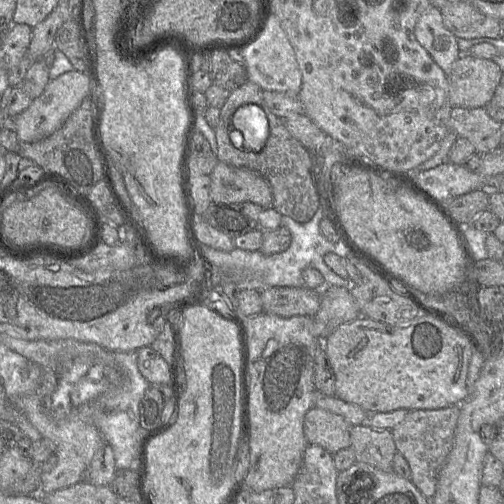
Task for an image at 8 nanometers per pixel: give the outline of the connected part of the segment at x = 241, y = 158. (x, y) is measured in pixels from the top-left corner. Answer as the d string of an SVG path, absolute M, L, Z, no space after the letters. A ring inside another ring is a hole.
M247 80L231 91L226 102L220 108L219 122L215 131L217 141L216 157L219 162L233 167L247 168L260 174L268 182L273 196L273 207L281 214L299 223L312 219L320 206L319 193L313 184L313 164L311 152L295 139L285 127L283 120L267 107L263 100L263 89ZM243 105L257 105L266 115L269 136L259 152L248 152L235 147L229 137L229 123L234 112Z

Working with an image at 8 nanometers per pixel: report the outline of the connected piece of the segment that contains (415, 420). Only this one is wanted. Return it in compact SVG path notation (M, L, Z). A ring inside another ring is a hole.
M460 405L433 410L411 410L406 418L391 430L397 452L409 464L411 482L427 499L431 499L435 494L438 475L453 446L459 415Z

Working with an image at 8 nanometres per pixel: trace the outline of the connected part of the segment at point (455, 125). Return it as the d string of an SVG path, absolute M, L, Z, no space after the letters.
M454 107L449 128L458 137L469 140L478 154L487 154L501 146L501 123L494 121L485 107Z

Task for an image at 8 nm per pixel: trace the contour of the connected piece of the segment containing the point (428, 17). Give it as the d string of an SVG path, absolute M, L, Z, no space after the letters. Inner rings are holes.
M430 5L419 17L415 35L422 47L448 75L461 55L457 37L445 26L441 9Z

